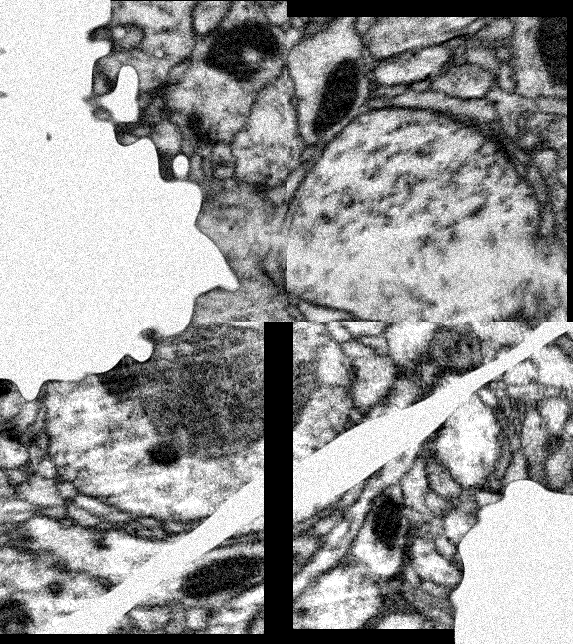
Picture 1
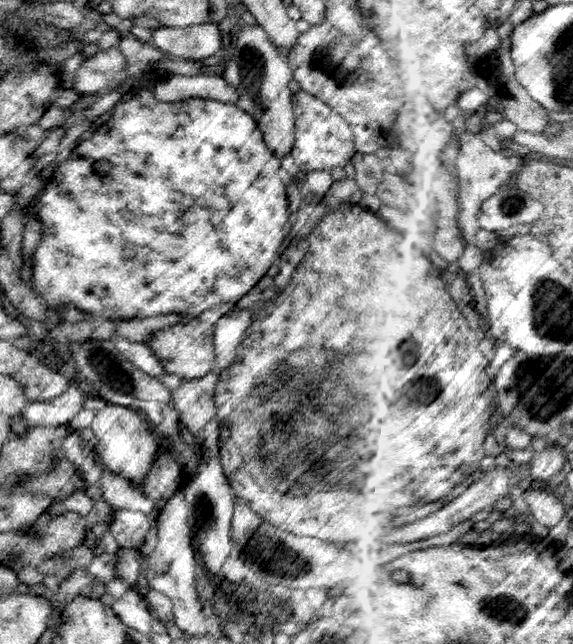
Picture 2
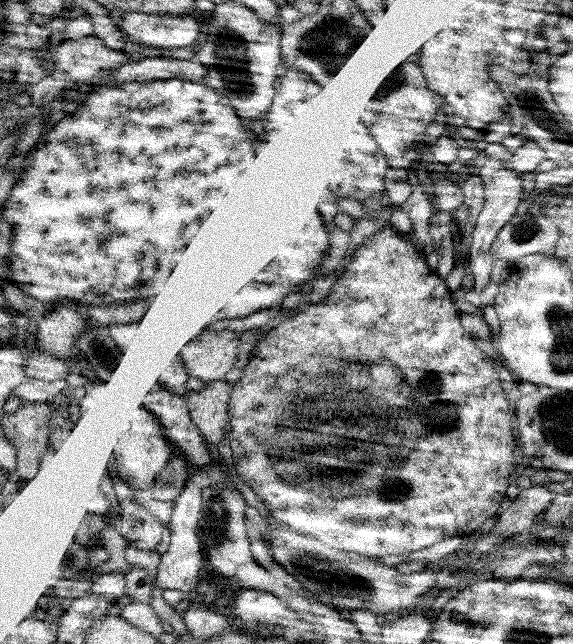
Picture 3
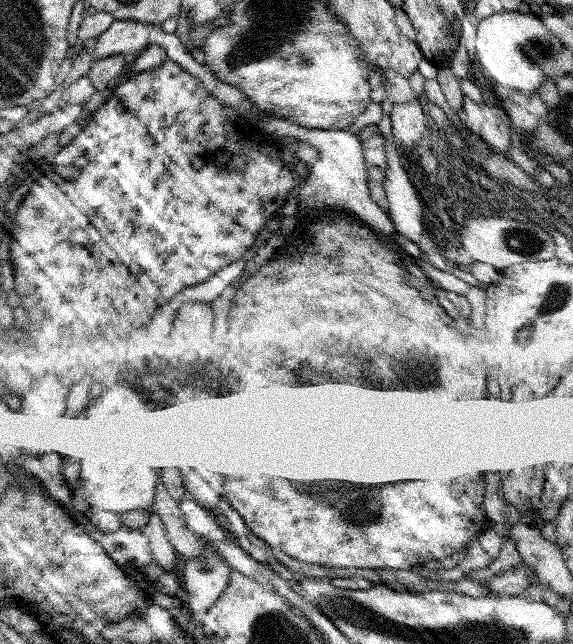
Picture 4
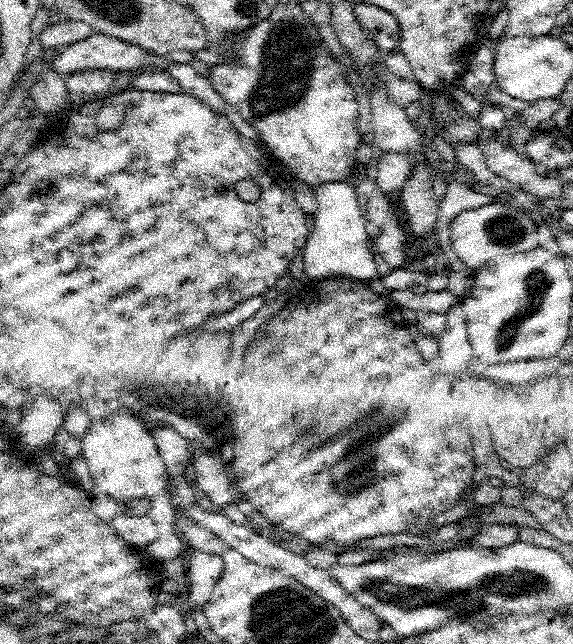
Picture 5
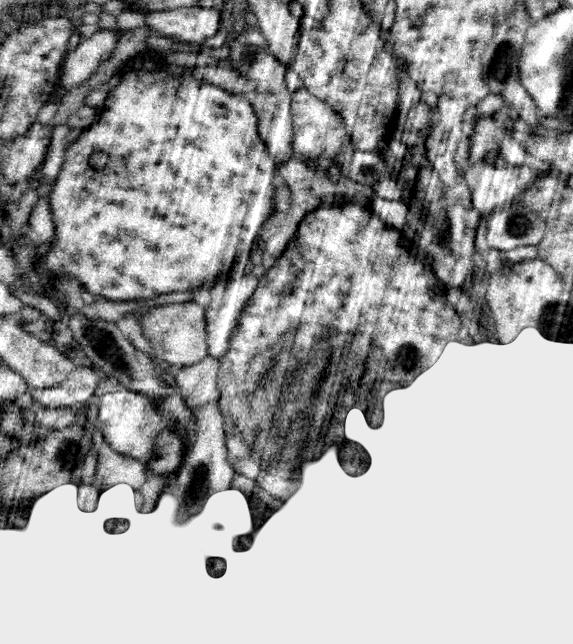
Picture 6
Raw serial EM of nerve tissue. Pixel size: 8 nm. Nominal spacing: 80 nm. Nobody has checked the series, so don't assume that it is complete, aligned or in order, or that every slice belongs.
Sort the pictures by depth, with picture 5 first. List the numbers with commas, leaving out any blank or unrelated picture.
5, 4, 1, 3, 2, 6

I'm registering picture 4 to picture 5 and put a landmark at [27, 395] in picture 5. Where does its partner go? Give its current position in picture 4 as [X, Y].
[30, 384]

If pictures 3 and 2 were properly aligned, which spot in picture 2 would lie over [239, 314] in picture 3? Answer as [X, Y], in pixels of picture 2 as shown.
[221, 311]

